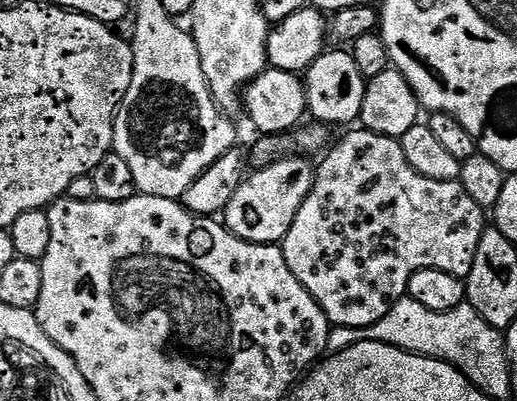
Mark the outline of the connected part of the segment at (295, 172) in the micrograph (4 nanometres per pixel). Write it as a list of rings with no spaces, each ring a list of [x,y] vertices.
[[[284,158],[260,167],[252,176],[250,173],[221,213],[227,231],[245,242],[282,245],[289,226],[293,226],[293,218],[297,218],[297,210],[301,210],[301,202],[305,202],[315,181],[315,168],[307,160],[310,159]]]

